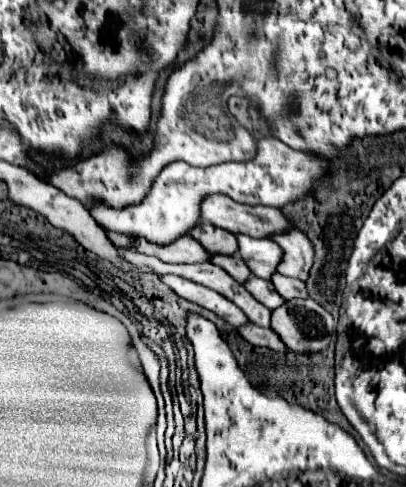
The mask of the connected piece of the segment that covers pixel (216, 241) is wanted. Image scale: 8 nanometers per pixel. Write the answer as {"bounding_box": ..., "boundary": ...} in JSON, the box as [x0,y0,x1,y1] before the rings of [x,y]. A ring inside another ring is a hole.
{"bounding_box":[188,222,238,256],"boundary":[[[198,222],[188,234],[192,234],[194,240],[204,244],[204,248],[208,248],[208,252],[212,252],[212,254],[232,256],[238,250],[234,234],[230,234],[222,228],[216,228],[212,224],[206,224],[206,222]]]}

